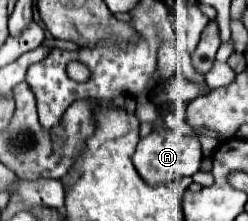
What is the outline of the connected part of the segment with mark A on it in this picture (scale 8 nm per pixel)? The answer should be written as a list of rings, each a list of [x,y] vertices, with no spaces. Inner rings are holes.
[[[168,127],[156,129],[150,135],[142,137],[132,155],[132,163],[134,163],[136,171],[144,177],[144,181],[148,181],[152,185],[158,185],[158,183],[170,185],[178,177],[194,175],[200,169],[200,161],[202,161],[202,147],[200,147],[198,135],[180,133],[180,131],[168,129]]]

